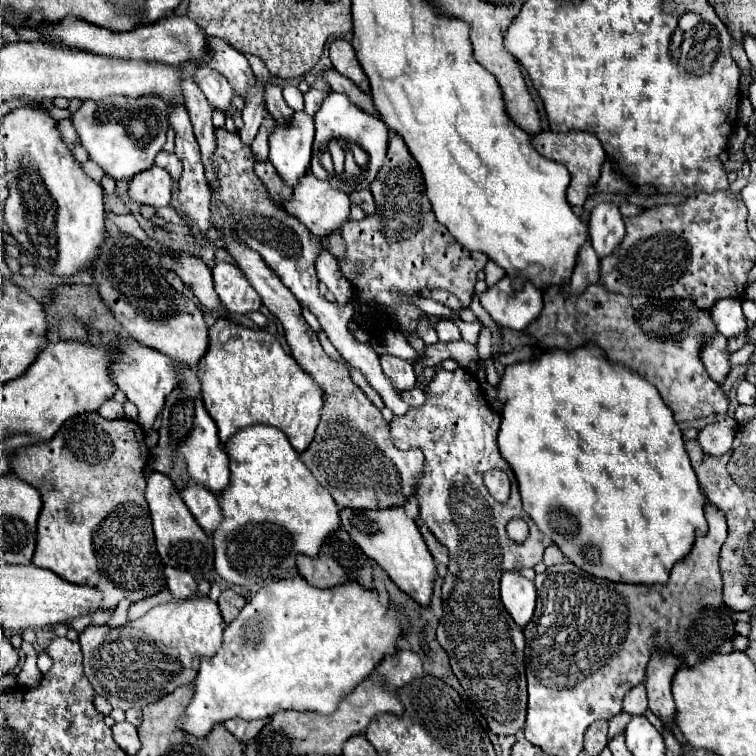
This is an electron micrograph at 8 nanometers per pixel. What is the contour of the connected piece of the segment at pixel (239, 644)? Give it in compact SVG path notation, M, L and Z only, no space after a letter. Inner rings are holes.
M294 576L264 586L240 610L236 620L226 626L218 654L200 660L198 676L192 682L194 696L180 718L180 730L204 738L216 724L230 718L270 718L280 710L330 714L336 710L342 696L352 692L374 670L380 658L396 652L396 638L402 634L404 624L406 620L396 608L380 604L376 590L366 590L360 584L320 590L310 586L302 576Z

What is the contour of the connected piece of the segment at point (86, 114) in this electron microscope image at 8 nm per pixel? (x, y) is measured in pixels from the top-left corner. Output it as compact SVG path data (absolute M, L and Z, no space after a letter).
M110 96L102 102L82 102L72 116L72 124L90 160L94 160L116 182L132 180L134 174L152 168L156 154L164 148L168 106L154 96L142 96L138 100Z

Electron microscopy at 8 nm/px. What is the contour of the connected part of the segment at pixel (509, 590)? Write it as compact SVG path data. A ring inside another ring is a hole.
M504 572L500 582L502 604L518 626L526 626L534 614L536 588L534 582L524 578L520 572Z

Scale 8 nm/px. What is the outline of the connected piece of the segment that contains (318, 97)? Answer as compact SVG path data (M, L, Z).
M310 88L310 90L304 94L304 102L306 102L304 112L306 112L306 114L310 114L310 116L314 116L314 114L316 114L316 110L320 108L322 100L324 100L328 94L330 94L330 90L318 90L318 88Z

